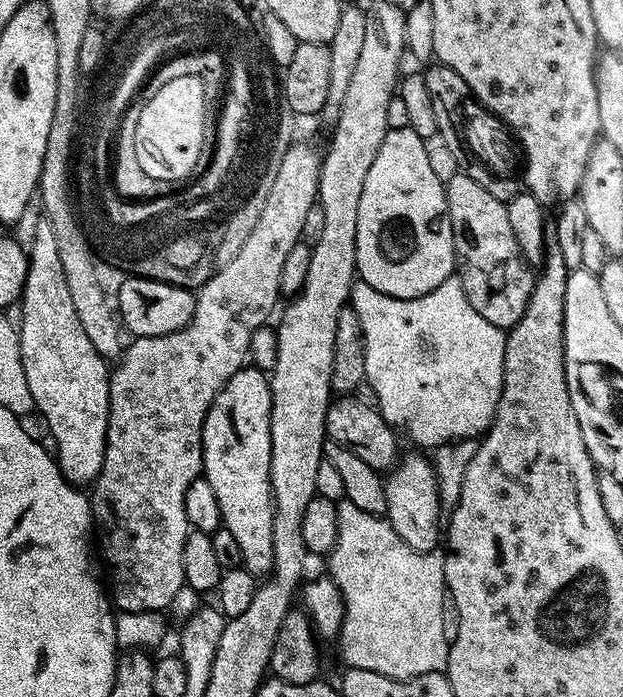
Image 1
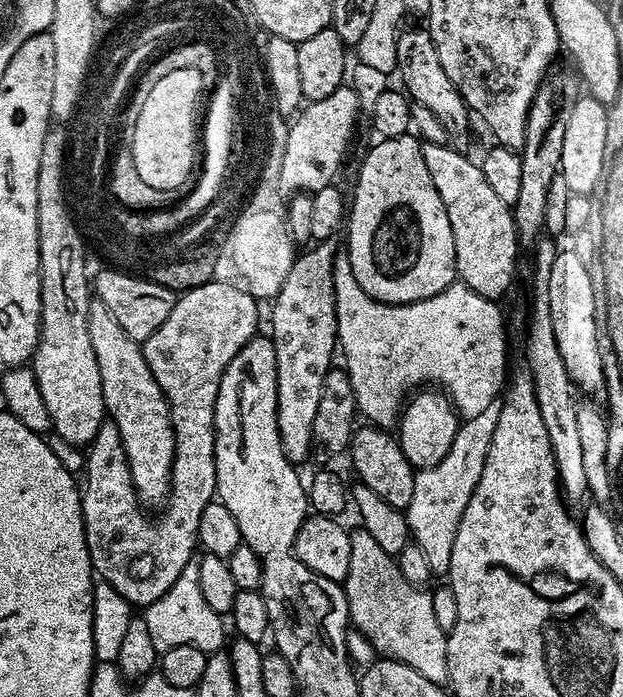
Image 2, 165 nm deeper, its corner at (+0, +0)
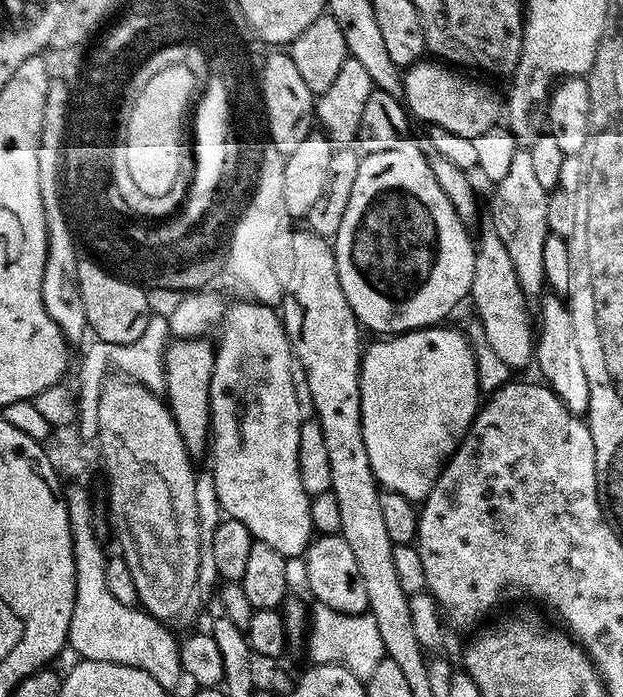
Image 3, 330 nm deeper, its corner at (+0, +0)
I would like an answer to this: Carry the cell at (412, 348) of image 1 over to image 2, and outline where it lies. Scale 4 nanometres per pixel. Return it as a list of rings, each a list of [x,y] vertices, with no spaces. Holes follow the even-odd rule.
[[[338,254],[332,269],[338,348],[341,353],[344,351],[342,364],[354,386],[359,415],[363,419],[365,416],[369,425],[385,430],[395,429],[406,397],[420,386],[415,384],[423,380],[433,380],[436,383],[433,385],[446,393],[464,420],[475,418],[486,410],[486,406],[497,403],[510,372],[508,336],[504,333],[504,316],[497,301],[482,298],[482,294],[474,294],[470,286],[454,282],[446,286],[446,290],[413,304],[383,304],[358,286],[358,278],[354,278],[347,254]]]

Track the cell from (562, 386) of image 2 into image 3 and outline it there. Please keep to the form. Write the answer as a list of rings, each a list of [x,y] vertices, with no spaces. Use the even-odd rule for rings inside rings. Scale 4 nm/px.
[[[518,150],[510,162],[510,170],[501,180],[495,181],[492,192],[491,231],[502,238],[502,246],[514,262],[514,275],[526,298],[540,298],[546,292],[546,262],[542,250],[546,250],[546,238],[550,235],[546,222],[546,206],[550,193],[538,183],[527,151]]]

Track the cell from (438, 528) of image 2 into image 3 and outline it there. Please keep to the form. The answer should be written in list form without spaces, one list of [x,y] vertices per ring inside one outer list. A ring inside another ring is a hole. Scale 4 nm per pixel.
[[[485,230],[476,244],[474,262],[474,282],[470,293],[470,304],[476,307],[476,316],[480,319],[480,328],[484,331],[483,343],[506,362],[510,370],[524,368],[534,360],[534,322],[528,318],[526,297],[518,286],[514,275],[514,262],[510,262],[510,253],[502,246],[502,238],[491,230]]]

